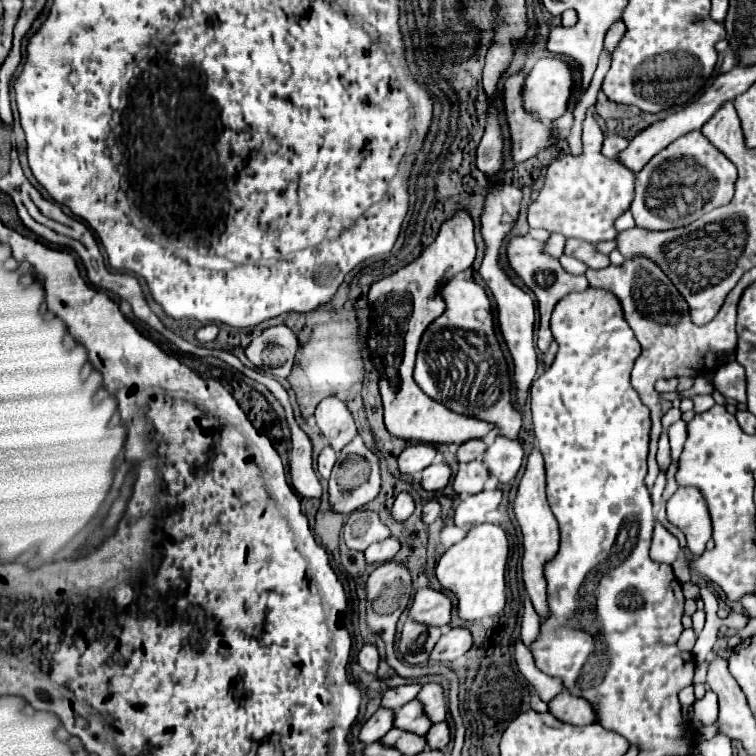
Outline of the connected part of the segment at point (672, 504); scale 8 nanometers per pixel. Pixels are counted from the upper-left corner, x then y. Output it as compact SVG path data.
M679 488L667 500L667 520L685 534L689 552L701 556L711 538L711 520L701 492L697 488Z

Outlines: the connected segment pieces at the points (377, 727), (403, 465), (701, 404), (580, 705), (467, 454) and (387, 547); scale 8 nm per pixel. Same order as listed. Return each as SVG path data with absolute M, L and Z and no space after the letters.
M379 708L367 722L361 724L359 730L359 742L363 744L373 744L381 736L385 736L393 728L393 712Z
M409 444L397 458L397 466L401 474L415 474L427 468L435 458L435 448L431 444Z
M696 395L691 400L693 400L693 406L695 406L695 412L705 412L707 408L711 408L715 404L711 395Z
M569 692L557 694L553 700L549 700L547 706L549 706L551 716L555 716L557 720L563 720L567 724L583 726L583 724L597 722L597 716L595 716L595 710L591 708L591 704L587 704L587 700L577 698Z
M469 440L459 446L457 450L457 462L471 462L475 458L481 458L485 452L485 442L483 440Z
M387 538L379 544L371 544L365 550L365 562L367 564L375 564L375 562L389 562L393 560L393 556L399 552L399 542L395 538Z

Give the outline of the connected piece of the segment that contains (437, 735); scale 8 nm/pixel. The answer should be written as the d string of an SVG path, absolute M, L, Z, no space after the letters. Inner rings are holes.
M439 722L439 724L433 724L429 728L429 732L425 734L425 740L427 740L427 746L433 748L433 750L443 750L449 742L451 734L449 734L449 726L445 722Z

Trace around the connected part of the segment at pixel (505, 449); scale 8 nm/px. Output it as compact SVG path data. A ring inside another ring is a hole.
M497 436L493 444L487 448L483 456L483 464L487 466L491 476L497 476L501 484L509 484L523 462L523 448L517 440L503 440L503 436Z

